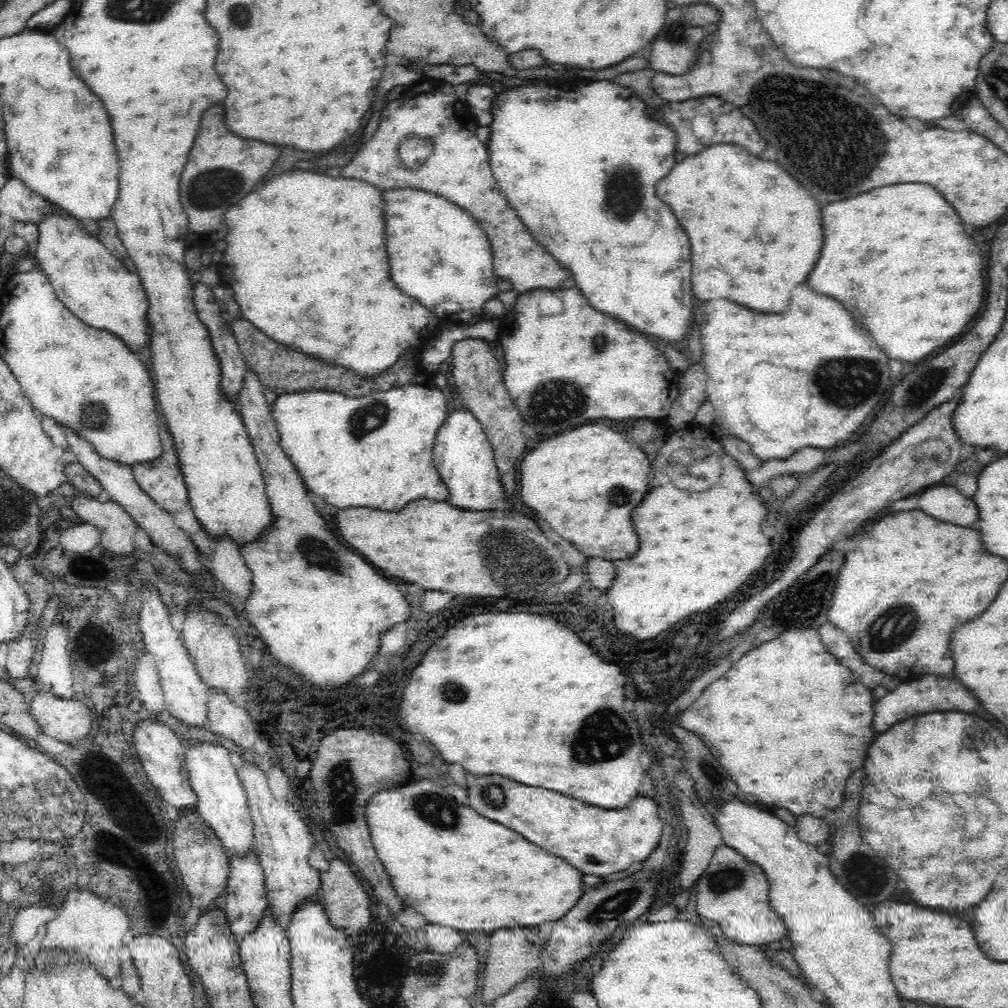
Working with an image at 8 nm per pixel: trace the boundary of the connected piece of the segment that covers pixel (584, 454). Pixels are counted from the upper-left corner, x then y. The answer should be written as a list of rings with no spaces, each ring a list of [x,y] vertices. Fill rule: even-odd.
[[[586,424],[538,444],[522,460],[520,494],[526,506],[536,510],[562,540],[570,542],[584,556],[602,556],[606,560],[620,560],[620,558],[632,558],[632,554],[636,554],[640,546],[638,536],[632,530],[630,514],[642,502],[644,494],[648,494],[648,476],[650,476],[650,462],[642,450],[634,448],[622,438],[622,434],[602,424]]]

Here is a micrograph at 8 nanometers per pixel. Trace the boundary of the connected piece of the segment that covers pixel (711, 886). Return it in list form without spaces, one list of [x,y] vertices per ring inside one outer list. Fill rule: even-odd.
[[[720,845],[697,880],[698,914],[722,926],[724,934],[742,945],[768,945],[787,936],[783,918],[770,906],[765,872],[728,845]]]

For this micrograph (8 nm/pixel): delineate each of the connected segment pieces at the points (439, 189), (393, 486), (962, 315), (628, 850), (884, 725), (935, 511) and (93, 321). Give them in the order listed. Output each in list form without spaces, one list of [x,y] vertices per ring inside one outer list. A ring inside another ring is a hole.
[[[423,77],[413,85],[403,85],[399,98],[386,100],[385,103],[375,134],[357,149],[346,166],[340,168],[341,176],[368,181],[368,184],[380,188],[382,192],[400,189],[428,190],[468,210],[490,238],[494,250],[494,274],[508,280],[520,294],[534,288],[558,288],[560,280],[566,280],[568,288],[574,286],[572,272],[564,270],[564,266],[560,266],[560,262],[556,262],[544,250],[544,246],[540,246],[530,236],[516,210],[498,190],[492,178],[487,146],[476,137],[476,127],[479,124],[466,110],[464,100],[458,99],[452,84],[446,80]],[[407,133],[429,138],[436,146],[436,152],[430,156],[430,160],[415,171],[400,166],[398,161],[396,148]],[[522,252],[534,252],[534,258],[522,256]]]
[[[418,374],[412,382],[404,384],[402,388],[392,388],[392,390],[386,390],[386,392],[374,392],[374,394],[368,394],[364,398],[348,398],[348,396],[342,396],[338,392],[330,392],[323,388],[310,388],[310,390],[302,392],[280,392],[270,407],[270,414],[277,424],[280,446],[298,469],[302,480],[306,482],[306,487],[310,488],[316,496],[322,496],[328,504],[332,504],[336,508],[342,508],[342,510],[346,510],[348,506],[368,506],[368,508],[374,508],[374,510],[402,510],[404,506],[408,506],[408,502],[418,500],[418,498],[432,498],[432,500],[440,502],[440,500],[446,500],[449,495],[448,488],[444,486],[444,482],[440,482],[441,476],[432,464],[432,446],[434,446],[432,436],[442,424],[444,414],[447,414],[445,397],[440,388],[434,388],[434,386],[436,384],[432,380],[428,382],[428,374]]]
[[[906,182],[906,184],[882,186],[882,188],[870,190],[866,194],[860,194],[856,198],[848,198],[844,202],[834,202],[832,206],[822,208],[822,228],[824,228],[824,248],[822,248],[822,256],[820,256],[816,268],[808,276],[810,288],[814,288],[818,294],[826,294],[826,296],[838,298],[838,302],[842,302],[846,306],[846,310],[852,312],[852,316],[870,330],[870,336],[874,338],[874,342],[892,360],[916,362],[916,360],[928,356],[932,350],[942,348],[944,344],[948,344],[952,338],[956,338],[958,334],[962,334],[966,330],[966,326],[970,324],[972,316],[980,310],[980,306],[984,302],[984,280],[982,280],[980,248],[964,232],[962,222],[956,216],[954,208],[940,196],[940,192],[936,192],[928,184]]]
[[[468,774],[468,798],[470,808],[480,816],[515,830],[528,838],[528,842],[564,858],[568,864],[582,870],[582,874],[596,874],[603,878],[642,866],[640,862],[654,852],[664,826],[662,819],[658,818],[658,803],[652,795],[636,796],[636,800],[632,799],[620,810],[601,809],[552,790],[520,786],[498,774]],[[492,802],[500,806],[492,806]]]
[[[922,676],[920,680],[914,682],[900,683],[893,692],[888,692],[884,698],[880,698],[874,706],[874,718],[872,718],[872,730],[876,730],[876,734],[884,734],[888,730],[888,726],[894,726],[896,722],[902,722],[910,716],[922,714],[922,712],[938,712],[938,710],[958,710],[958,712],[976,712],[982,710],[980,702],[976,702],[976,698],[972,698],[972,694],[968,694],[968,690],[964,690],[964,686],[960,686],[960,682],[956,680],[946,680],[946,678],[938,678],[938,676]]]
[[[932,486],[918,496],[920,496],[918,506],[926,514],[932,514],[932,518],[960,526],[970,526],[972,522],[978,520],[978,510],[974,502],[970,498],[964,498],[954,486]]]
[[[45,199],[45,202],[49,212],[42,221],[36,222],[39,229],[36,252],[34,252],[38,262],[36,268],[46,275],[54,287],[56,296],[66,305],[66,308],[82,322],[93,326],[94,329],[108,330],[108,333],[120,338],[120,341],[123,341],[125,346],[134,353],[140,348],[147,348],[151,340],[151,330],[147,321],[148,299],[138,274],[130,272],[121,260],[102,245],[98,236],[84,231],[78,219],[48,202],[48,199]]]

